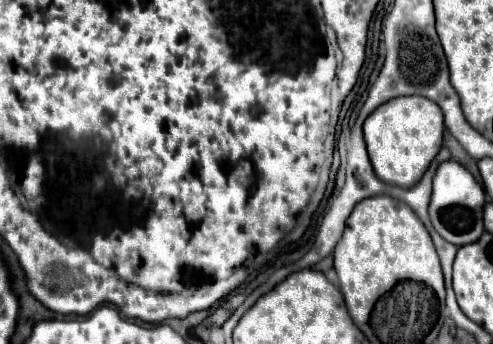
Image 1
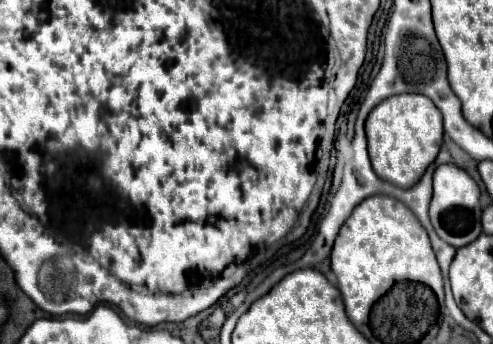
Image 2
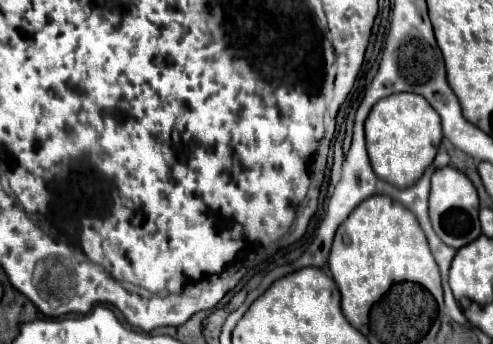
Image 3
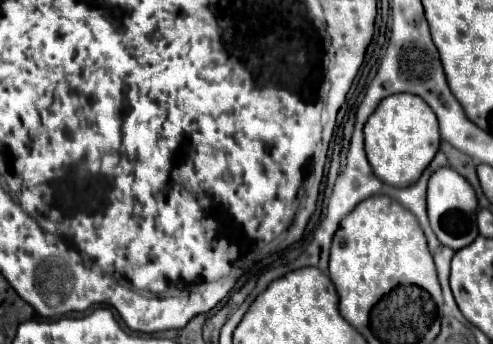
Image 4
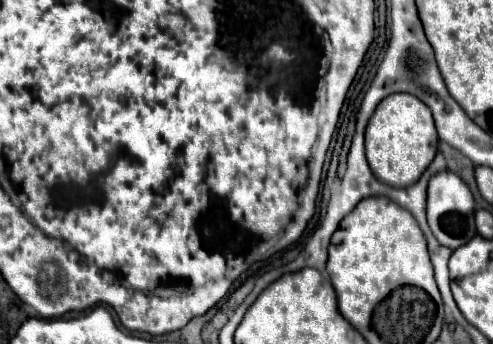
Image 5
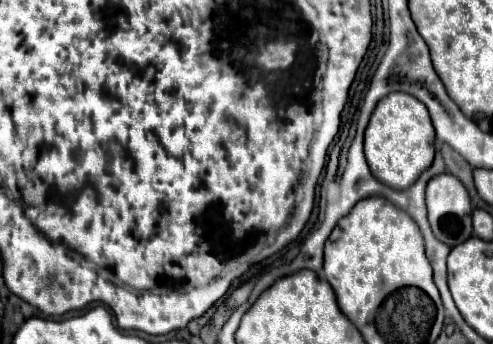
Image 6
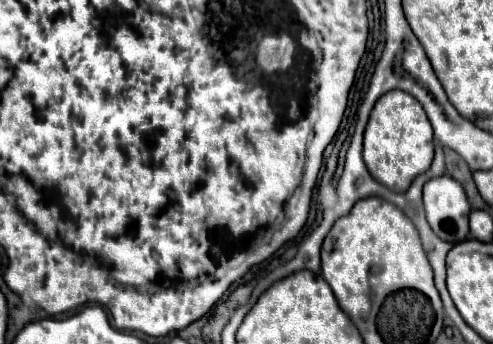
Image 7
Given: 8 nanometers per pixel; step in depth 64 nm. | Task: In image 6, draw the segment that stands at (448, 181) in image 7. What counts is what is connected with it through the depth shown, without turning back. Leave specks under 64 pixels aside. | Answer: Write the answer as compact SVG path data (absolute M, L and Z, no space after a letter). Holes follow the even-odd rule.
M438 174L426 186L426 206L428 206L428 222L432 226L434 236L450 246L458 246L472 236L472 206L470 196L462 182L452 174Z

